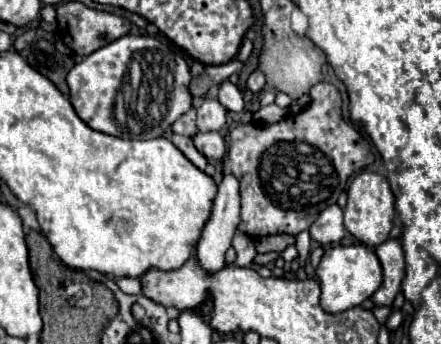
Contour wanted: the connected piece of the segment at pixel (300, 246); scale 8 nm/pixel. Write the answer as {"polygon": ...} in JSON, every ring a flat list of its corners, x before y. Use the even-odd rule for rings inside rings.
{"polygon":[[307,230,300,232,296,236,296,248,298,250,298,260,300,267,304,267,310,255,310,234]]}

